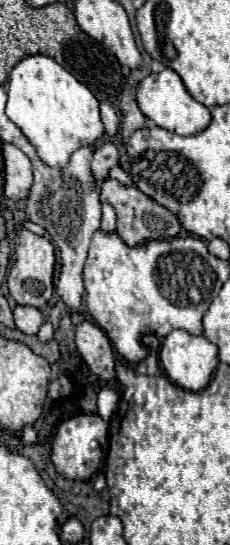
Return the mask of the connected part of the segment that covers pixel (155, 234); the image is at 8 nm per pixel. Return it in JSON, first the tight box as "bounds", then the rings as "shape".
{"bounds":[100,180,182,244],"shape":[[[106,180],[100,190],[100,202],[110,202],[118,214],[116,220],[116,232],[122,236],[126,244],[142,244],[146,240],[164,240],[164,238],[174,238],[180,234],[182,226],[178,218],[166,210],[162,204],[154,202],[146,194],[142,194],[138,188],[124,186],[118,180]]]}

